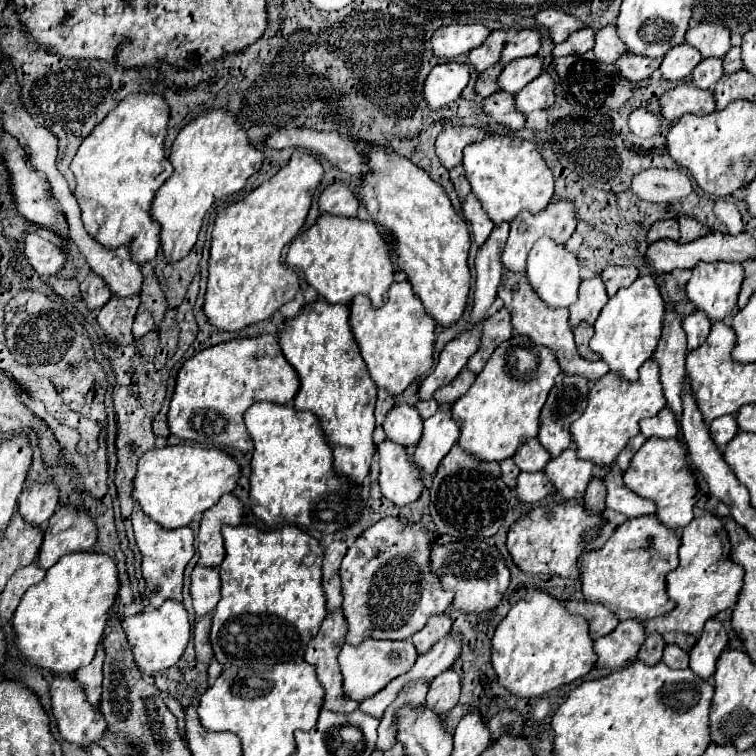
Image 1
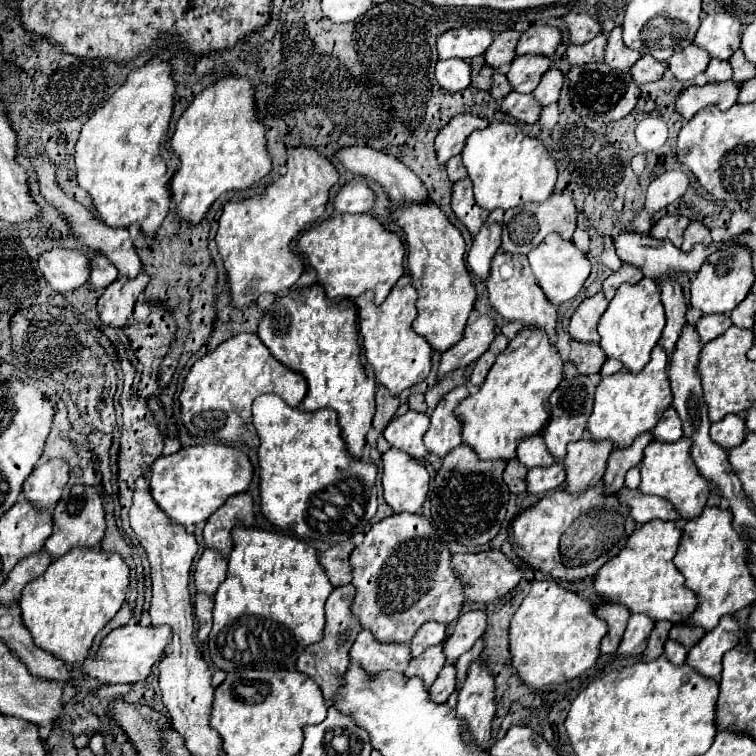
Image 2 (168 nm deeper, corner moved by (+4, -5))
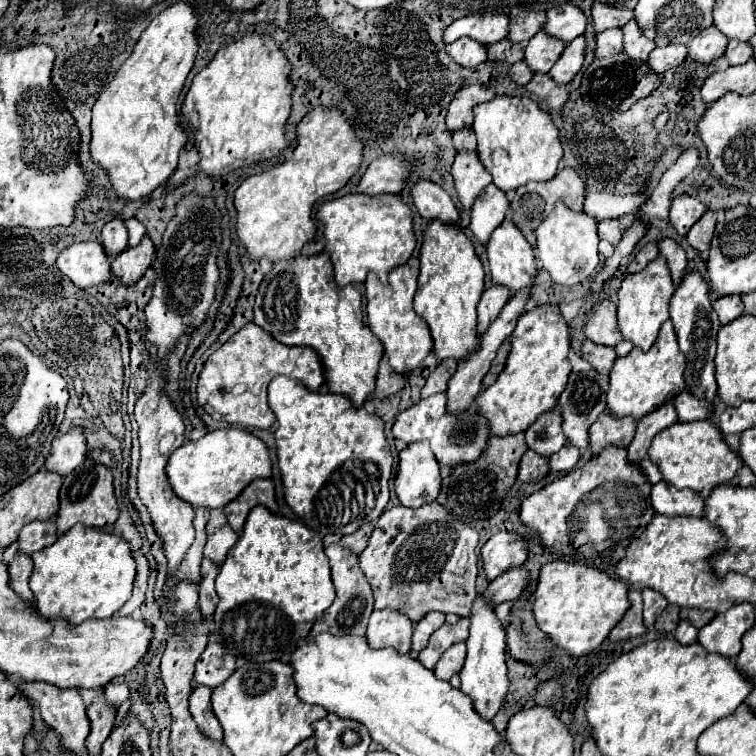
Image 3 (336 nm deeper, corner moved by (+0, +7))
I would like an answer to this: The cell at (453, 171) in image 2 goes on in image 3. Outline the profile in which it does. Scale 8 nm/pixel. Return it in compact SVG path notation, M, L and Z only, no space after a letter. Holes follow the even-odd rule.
M459 130L453 134L453 146L457 152L475 150L475 134L471 130Z

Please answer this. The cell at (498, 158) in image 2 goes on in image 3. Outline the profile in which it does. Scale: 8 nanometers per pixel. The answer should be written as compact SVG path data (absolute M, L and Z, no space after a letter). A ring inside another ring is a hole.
M495 96L487 104L473 108L475 122L473 132L477 136L477 154L485 170L493 176L493 184L503 190L517 190L529 180L545 182L557 174L563 146L559 142L559 130L551 116L539 108L529 96L503 98Z

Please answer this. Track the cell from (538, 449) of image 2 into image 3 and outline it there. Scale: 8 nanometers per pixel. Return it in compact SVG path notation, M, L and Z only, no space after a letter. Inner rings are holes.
M551 410L541 414L525 432L527 446L541 454L541 456L551 456L557 450L561 450L567 444L567 438L563 436L561 430L561 416L559 410Z

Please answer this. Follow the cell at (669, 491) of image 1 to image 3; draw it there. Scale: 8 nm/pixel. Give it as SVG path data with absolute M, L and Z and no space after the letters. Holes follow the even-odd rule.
M681 392L679 396L675 396L673 406L681 422L659 432L649 448L649 458L663 474L663 480L679 490L691 488L695 492L703 492L707 488L729 482L735 476L737 468L741 466L741 458L727 446L719 428L711 424L711 420L705 420L707 408L703 408L703 404L699 404L689 392Z

